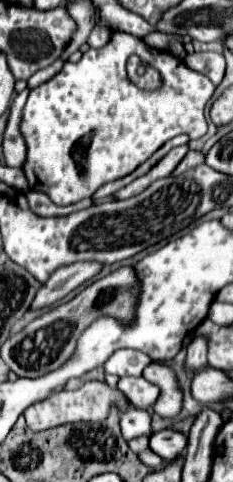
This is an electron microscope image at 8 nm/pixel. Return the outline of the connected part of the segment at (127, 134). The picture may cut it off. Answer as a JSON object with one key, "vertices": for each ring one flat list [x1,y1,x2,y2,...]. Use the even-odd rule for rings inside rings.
{"vertices":[[111,31,111,39,107,45,89,49,77,63,67,61,53,79,31,89,21,121,21,133,27,141,27,161,23,165,27,181,31,189,45,191,55,205,71,205,81,199,93,197,93,193,101,185,133,173,173,135,187,133,191,139,203,137,207,133,205,105,213,97,213,93,215,85,205,75,189,69,173,53,153,49,143,39,131,33],[133,53,143,55,149,65,163,65,161,89,143,91,129,81,125,63]]}

